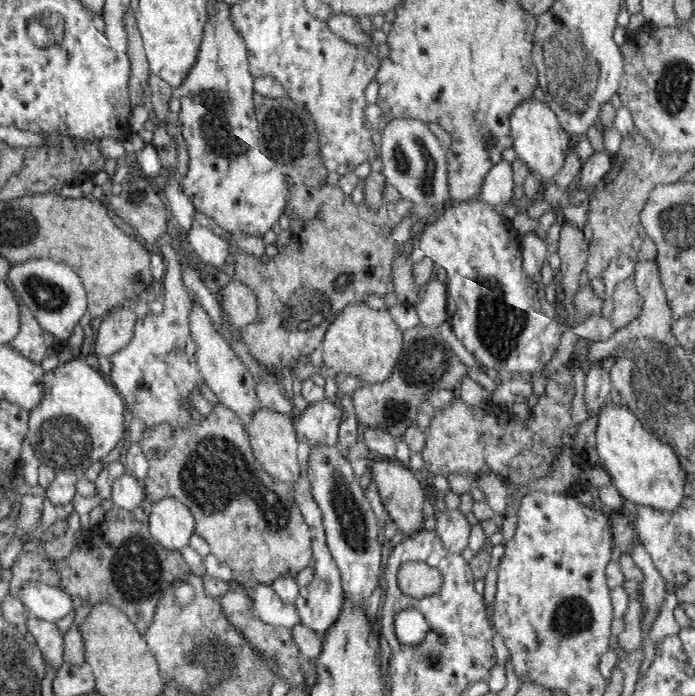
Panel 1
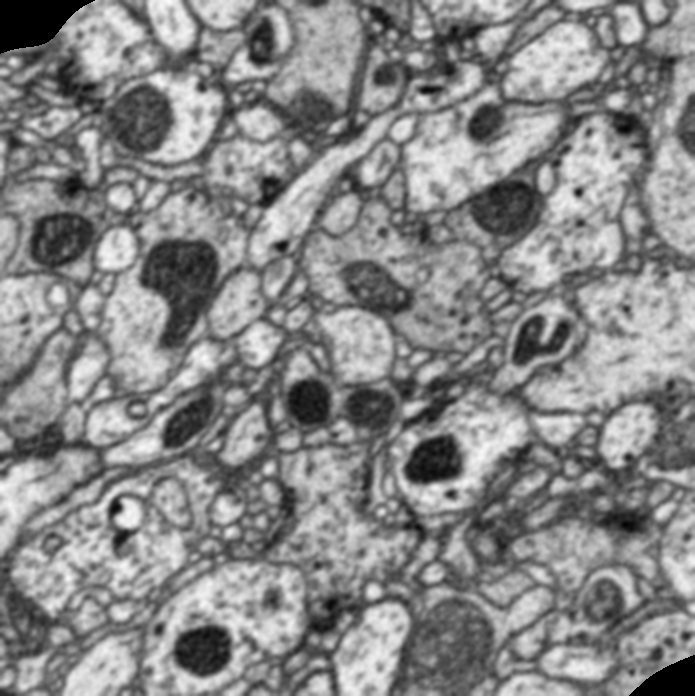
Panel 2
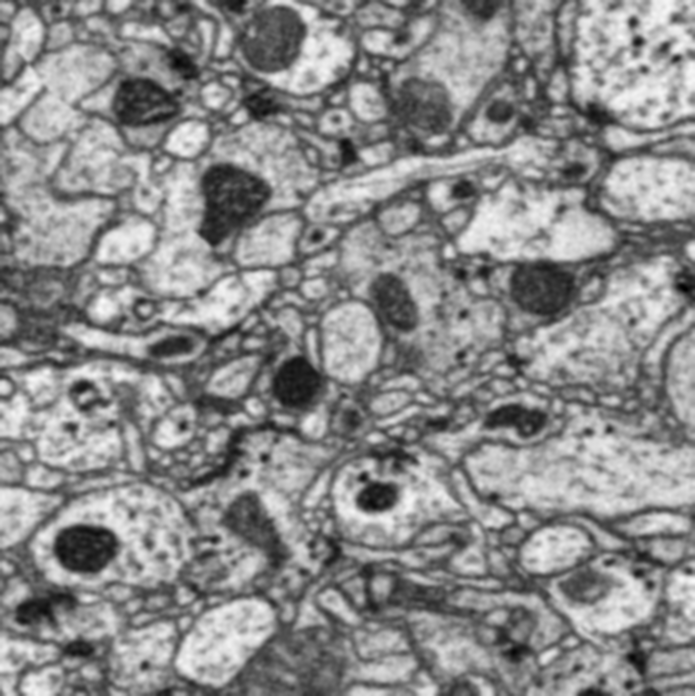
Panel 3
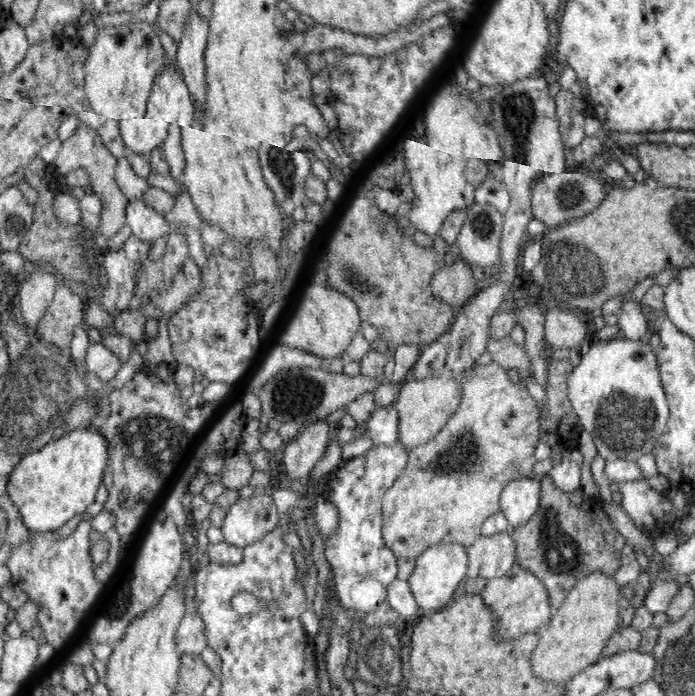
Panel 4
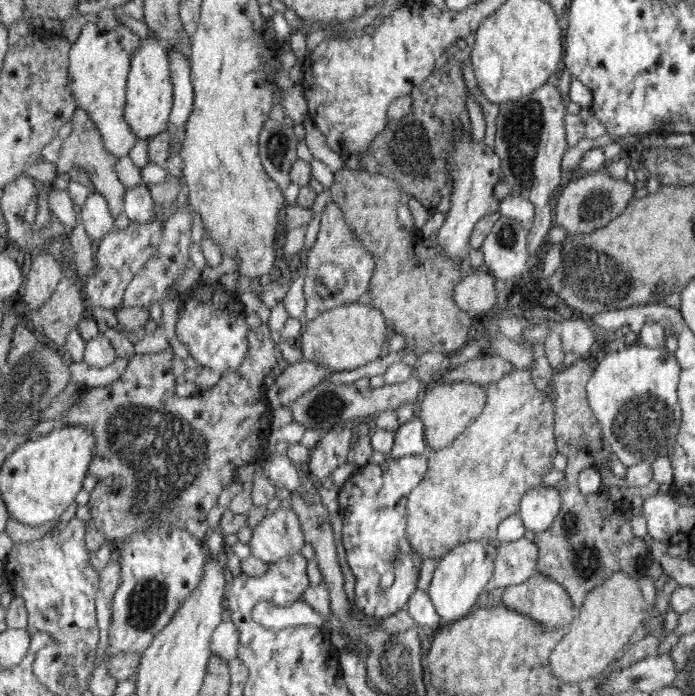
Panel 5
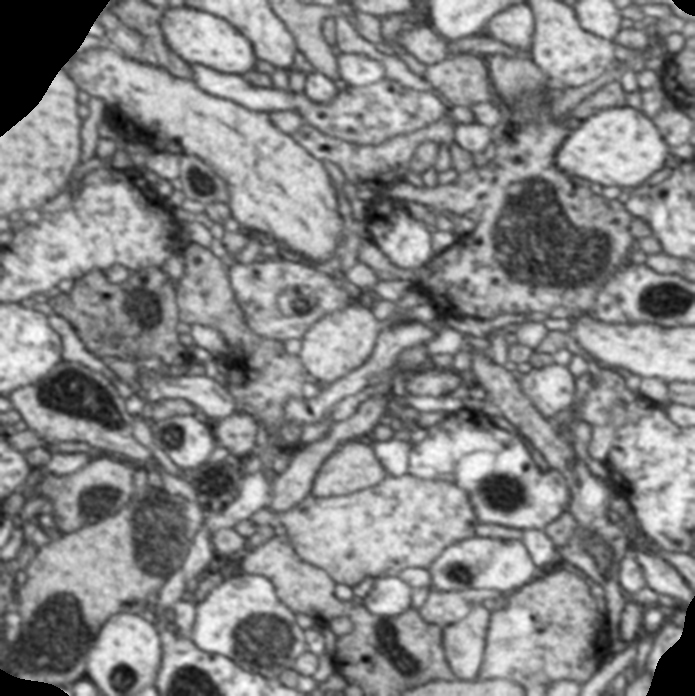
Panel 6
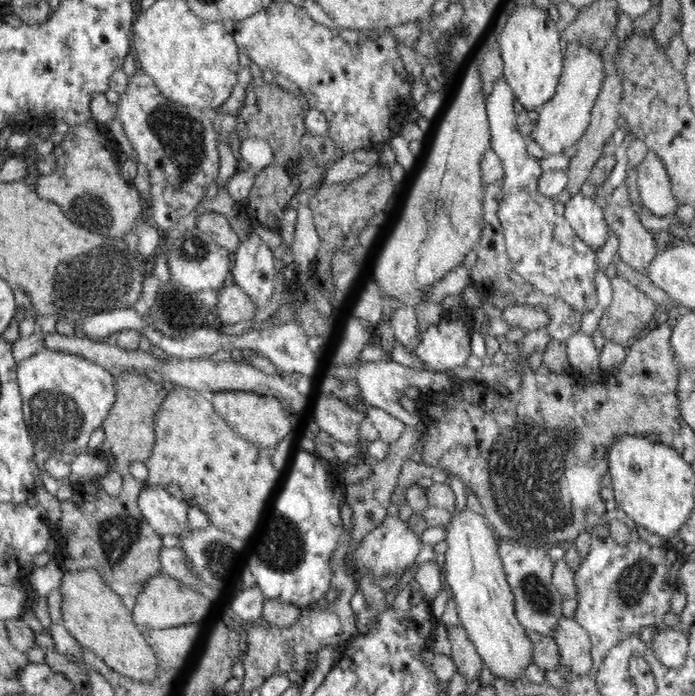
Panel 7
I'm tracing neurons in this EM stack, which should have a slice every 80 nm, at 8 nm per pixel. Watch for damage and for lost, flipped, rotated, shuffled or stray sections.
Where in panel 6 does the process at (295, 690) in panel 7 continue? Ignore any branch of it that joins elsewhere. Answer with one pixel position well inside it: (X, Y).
(660, 575)

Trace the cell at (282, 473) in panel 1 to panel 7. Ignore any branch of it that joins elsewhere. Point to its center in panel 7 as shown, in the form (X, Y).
(262, 420)

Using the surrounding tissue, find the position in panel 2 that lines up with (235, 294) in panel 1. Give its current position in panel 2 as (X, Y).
(348, 210)

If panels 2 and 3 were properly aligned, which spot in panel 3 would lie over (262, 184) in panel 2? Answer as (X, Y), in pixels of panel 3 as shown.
(343, 154)

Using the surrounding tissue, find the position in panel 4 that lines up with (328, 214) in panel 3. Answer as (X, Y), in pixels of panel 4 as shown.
(451, 357)

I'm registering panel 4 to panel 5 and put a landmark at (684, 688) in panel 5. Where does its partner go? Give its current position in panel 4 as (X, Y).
(668, 683)

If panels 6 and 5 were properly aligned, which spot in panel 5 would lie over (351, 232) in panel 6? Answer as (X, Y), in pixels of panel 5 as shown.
(244, 293)

